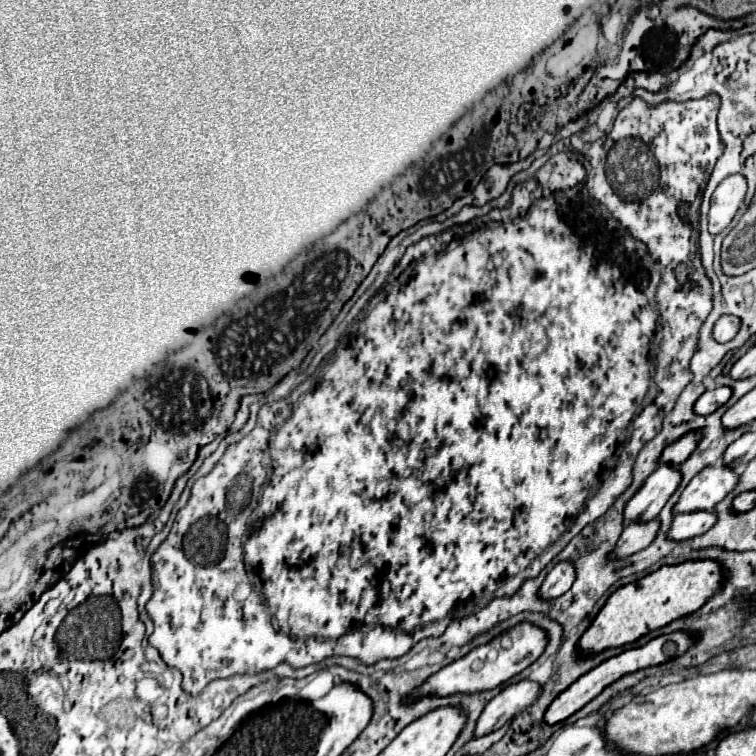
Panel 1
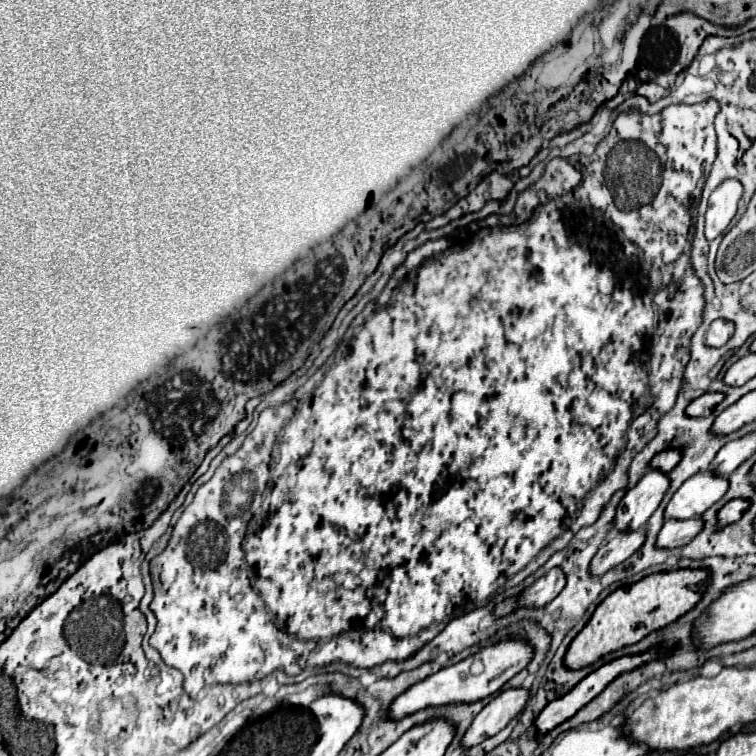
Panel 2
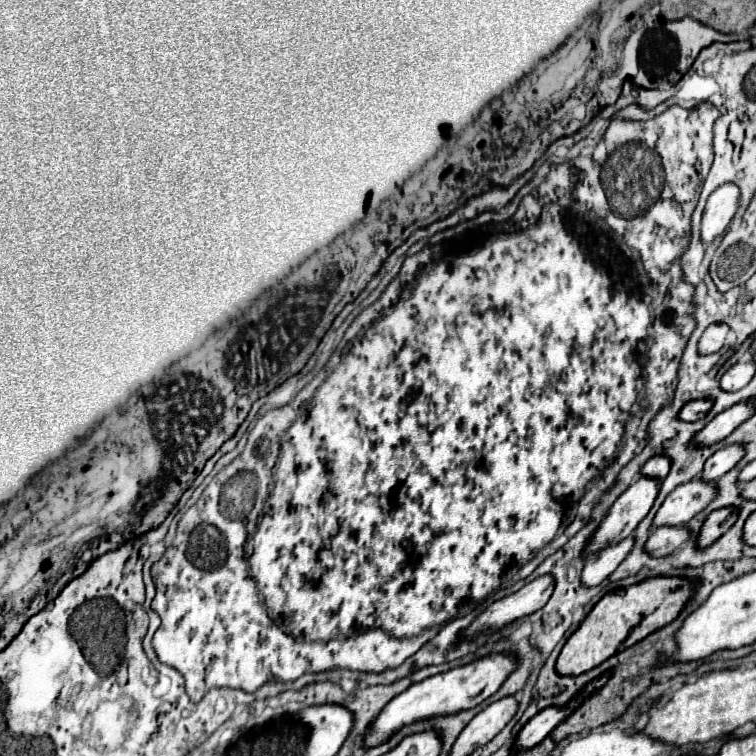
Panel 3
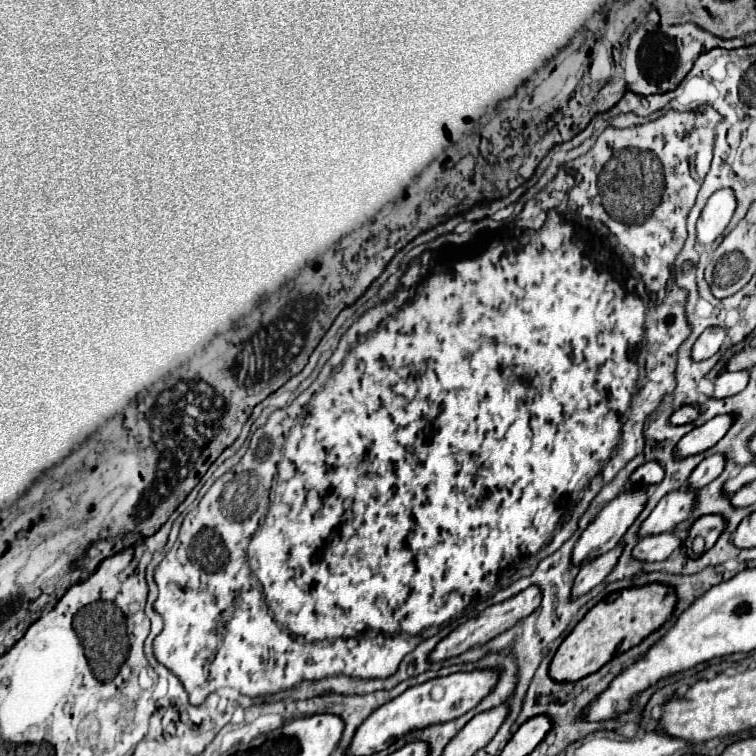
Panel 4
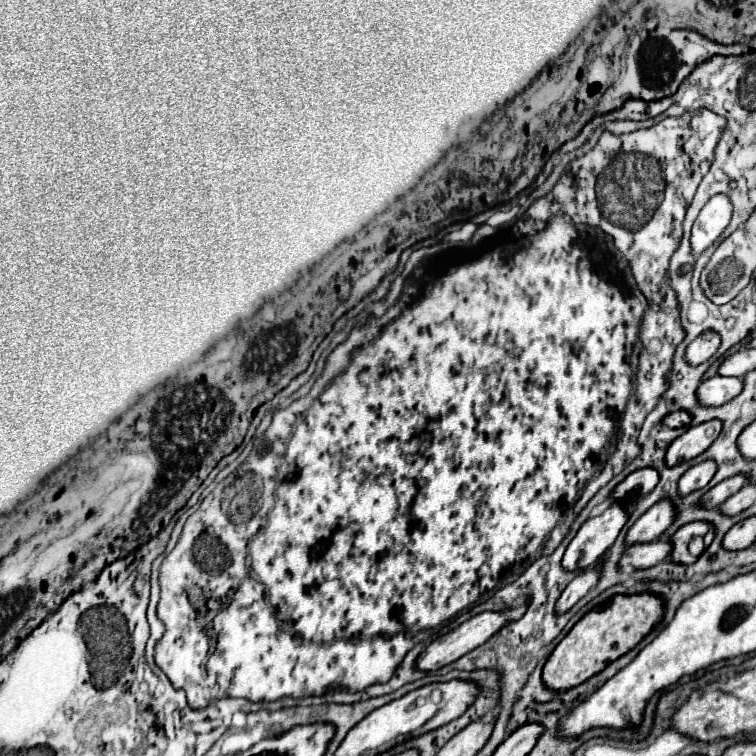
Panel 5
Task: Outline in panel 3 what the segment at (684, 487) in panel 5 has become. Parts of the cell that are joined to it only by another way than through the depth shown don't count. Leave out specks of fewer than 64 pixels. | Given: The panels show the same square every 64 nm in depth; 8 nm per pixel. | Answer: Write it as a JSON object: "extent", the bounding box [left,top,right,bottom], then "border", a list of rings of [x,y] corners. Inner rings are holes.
{"extent":[702,444,746,482],"border":[[[730,444],[730,446],[724,446],[720,448],[718,452],[714,452],[706,464],[704,464],[704,474],[702,478],[704,480],[710,480],[710,482],[716,482],[718,478],[722,478],[728,470],[732,470],[740,458],[744,458],[746,454],[746,448],[742,444]]]}

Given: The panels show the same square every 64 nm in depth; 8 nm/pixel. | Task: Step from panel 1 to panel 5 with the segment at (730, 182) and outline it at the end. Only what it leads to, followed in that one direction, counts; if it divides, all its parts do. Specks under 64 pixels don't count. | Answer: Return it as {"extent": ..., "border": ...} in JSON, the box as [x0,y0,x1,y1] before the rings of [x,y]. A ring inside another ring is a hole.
{"extent":[692,194,732,252],"border":[[[724,194],[712,196],[706,206],[700,210],[694,226],[692,226],[692,252],[704,252],[730,224],[732,218],[732,202]]]}

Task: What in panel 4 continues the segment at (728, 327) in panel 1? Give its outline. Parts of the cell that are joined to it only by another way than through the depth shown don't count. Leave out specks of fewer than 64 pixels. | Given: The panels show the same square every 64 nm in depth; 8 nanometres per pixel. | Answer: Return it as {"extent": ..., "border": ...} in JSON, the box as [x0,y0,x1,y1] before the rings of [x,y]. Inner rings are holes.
{"extent":[692,328,726,360],"border":[[[706,328],[702,332],[702,336],[692,346],[692,358],[694,360],[704,360],[704,358],[714,356],[722,346],[724,336],[726,336],[724,328]]]}

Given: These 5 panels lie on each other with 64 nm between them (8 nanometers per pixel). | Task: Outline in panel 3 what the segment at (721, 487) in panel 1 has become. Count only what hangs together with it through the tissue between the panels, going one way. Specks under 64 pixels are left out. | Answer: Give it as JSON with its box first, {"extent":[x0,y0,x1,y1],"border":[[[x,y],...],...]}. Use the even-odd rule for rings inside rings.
{"extent":[654,478,718,526],"border":[[[694,478],[686,484],[680,484],[674,492],[668,494],[664,504],[660,506],[660,510],[654,518],[654,526],[686,524],[698,512],[702,512],[716,496],[718,496],[718,488],[714,482]]]}

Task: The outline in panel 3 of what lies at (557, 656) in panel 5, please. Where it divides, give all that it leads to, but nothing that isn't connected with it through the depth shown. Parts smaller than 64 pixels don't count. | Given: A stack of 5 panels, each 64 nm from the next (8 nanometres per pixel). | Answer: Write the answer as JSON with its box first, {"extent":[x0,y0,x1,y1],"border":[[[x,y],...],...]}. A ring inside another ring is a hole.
{"extent":[556,576,694,676],"border":[[[654,576],[646,578],[622,592],[608,592],[586,616],[580,628],[564,644],[556,670],[576,676],[580,672],[592,670],[612,654],[634,646],[654,630],[670,624],[682,612],[686,602],[694,594],[694,582],[684,576]]]}

